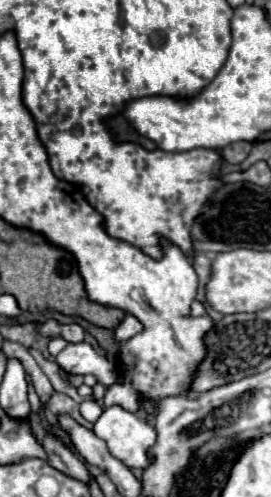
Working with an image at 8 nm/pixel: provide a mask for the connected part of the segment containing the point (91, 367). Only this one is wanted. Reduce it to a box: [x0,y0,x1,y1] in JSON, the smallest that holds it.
[56,344,116,386]

